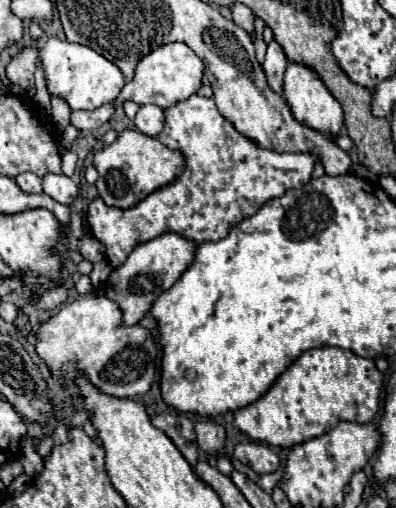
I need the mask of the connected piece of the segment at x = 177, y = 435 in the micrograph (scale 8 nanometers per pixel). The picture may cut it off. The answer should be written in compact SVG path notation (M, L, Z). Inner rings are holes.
M163 413L155 415L151 419L155 427L159 427L173 443L175 447L183 453L187 463L191 467L197 465L197 441L195 441L195 431L193 431L193 421L187 415L175 415L175 413Z

